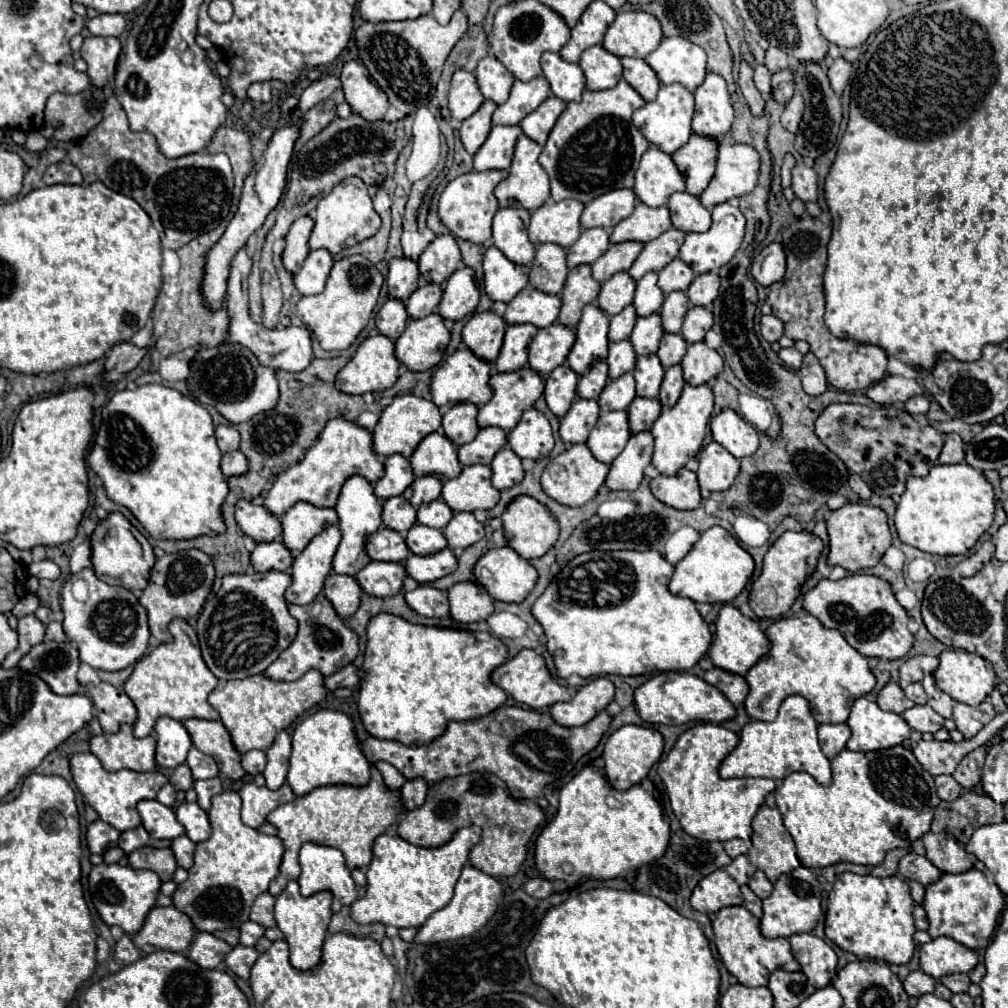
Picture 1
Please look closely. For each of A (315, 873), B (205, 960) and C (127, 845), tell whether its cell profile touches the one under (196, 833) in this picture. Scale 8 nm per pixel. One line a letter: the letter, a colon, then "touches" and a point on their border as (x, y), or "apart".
A: apart
B: apart
C: apart

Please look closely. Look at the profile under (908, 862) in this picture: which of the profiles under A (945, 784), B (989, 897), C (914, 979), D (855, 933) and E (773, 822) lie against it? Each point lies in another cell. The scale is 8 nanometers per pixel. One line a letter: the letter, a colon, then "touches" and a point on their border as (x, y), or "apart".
A: apart
B: touches (935, 881)
C: apart
D: touches (899, 877)
E: apart

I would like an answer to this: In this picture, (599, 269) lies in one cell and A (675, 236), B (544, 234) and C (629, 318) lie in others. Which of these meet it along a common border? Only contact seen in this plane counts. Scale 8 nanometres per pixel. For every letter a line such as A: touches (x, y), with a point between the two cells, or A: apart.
A: touches (636, 258)
B: apart
C: apart

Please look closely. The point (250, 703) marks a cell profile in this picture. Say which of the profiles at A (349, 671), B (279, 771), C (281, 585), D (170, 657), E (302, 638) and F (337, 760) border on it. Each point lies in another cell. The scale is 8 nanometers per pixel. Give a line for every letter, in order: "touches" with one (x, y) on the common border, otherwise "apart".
A: touches (325, 686)
B: touches (275, 737)
C: touches (240, 678)
D: touches (211, 704)
E: touches (296, 678)
F: touches (299, 720)

